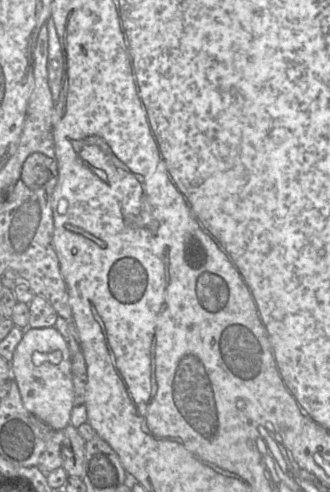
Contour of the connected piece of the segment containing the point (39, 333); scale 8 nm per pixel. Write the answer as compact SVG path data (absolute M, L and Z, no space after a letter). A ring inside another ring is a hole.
M54 326L24 329L23 337L13 353L11 378L17 383L22 402L30 413L54 431L63 431L70 424L74 407L70 349L66 339Z

